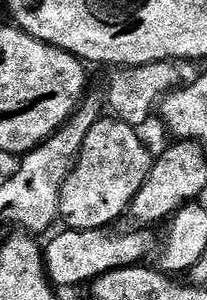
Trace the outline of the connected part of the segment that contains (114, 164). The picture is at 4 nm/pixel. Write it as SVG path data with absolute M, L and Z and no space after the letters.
M117 118L98 120L96 126L88 130L76 166L72 174L68 174L68 182L64 182L60 194L58 214L67 229L109 229L121 216L123 219L129 213L132 198L140 194L140 186L144 186L144 178L148 178L152 163L152 152L150 156L138 134L137 127Z

